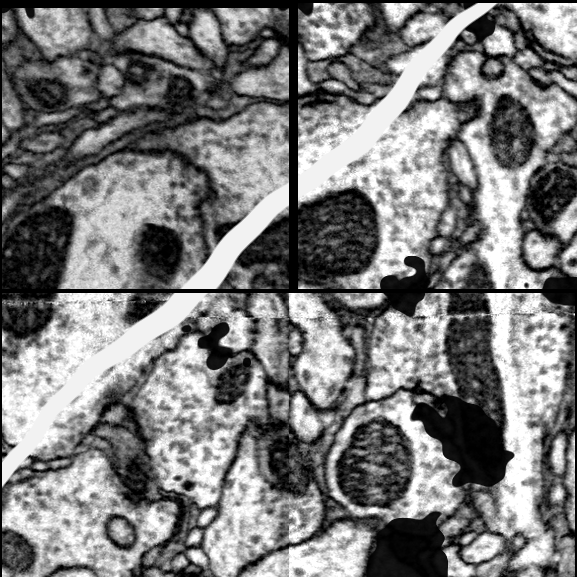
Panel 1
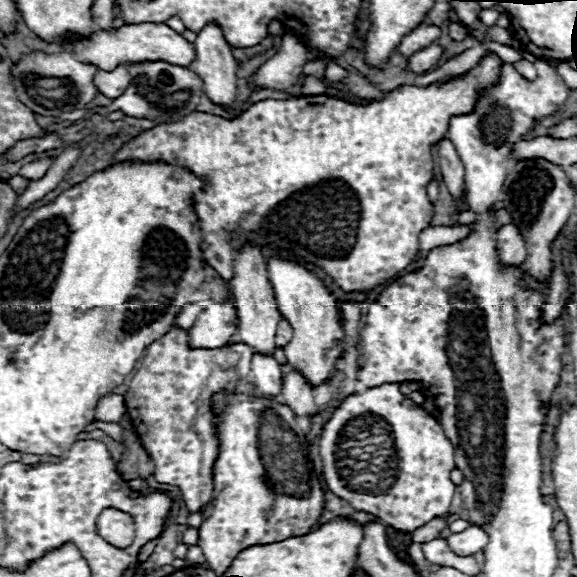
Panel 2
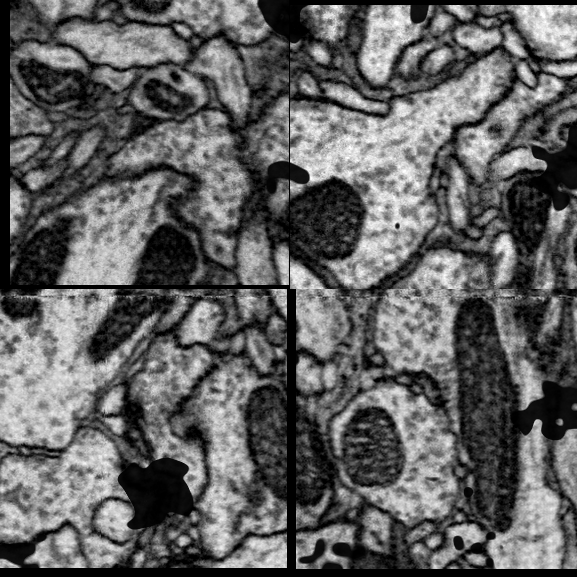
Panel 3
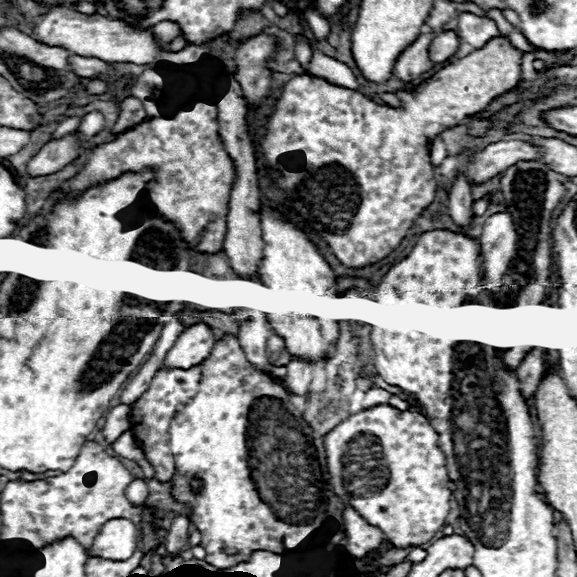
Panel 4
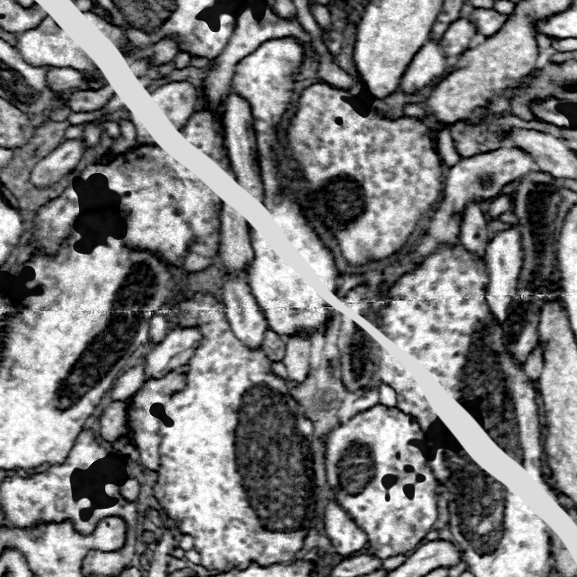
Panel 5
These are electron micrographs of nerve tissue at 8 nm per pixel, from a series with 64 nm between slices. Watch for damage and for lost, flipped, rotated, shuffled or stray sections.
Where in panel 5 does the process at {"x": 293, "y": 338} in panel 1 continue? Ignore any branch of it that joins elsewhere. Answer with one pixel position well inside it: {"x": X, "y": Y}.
{"x": 273, "y": 346}

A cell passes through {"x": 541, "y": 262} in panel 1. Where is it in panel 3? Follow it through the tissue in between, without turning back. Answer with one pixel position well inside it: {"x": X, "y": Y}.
{"x": 506, "y": 254}

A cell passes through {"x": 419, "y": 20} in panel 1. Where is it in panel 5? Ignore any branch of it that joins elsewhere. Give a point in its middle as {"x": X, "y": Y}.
{"x": 429, "y": 64}

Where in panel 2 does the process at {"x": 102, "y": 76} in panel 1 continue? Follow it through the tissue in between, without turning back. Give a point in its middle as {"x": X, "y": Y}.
{"x": 111, "y": 83}

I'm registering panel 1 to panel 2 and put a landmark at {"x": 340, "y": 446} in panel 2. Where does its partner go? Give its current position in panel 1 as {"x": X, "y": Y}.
{"x": 345, "y": 457}

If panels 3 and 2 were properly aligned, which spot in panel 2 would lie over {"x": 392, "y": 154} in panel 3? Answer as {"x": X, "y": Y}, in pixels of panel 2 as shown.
{"x": 391, "y": 149}

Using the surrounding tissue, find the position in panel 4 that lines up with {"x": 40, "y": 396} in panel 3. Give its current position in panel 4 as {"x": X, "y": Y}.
{"x": 41, "y": 417}

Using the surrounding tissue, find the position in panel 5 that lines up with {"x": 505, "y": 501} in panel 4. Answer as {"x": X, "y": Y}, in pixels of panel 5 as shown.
{"x": 497, "y": 502}

